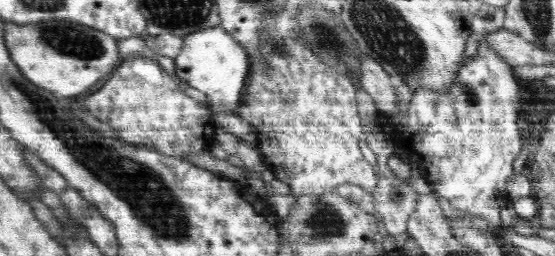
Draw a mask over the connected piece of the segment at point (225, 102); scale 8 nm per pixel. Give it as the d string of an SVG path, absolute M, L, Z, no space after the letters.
M221 26L208 27L186 35L182 49L174 60L176 77L207 95L211 111L236 112L240 107L250 58L242 44L235 41Z

